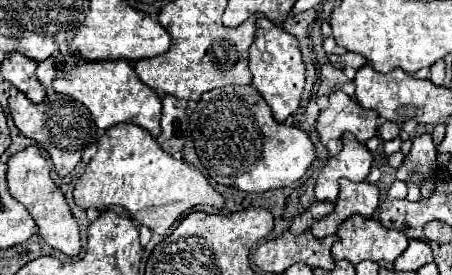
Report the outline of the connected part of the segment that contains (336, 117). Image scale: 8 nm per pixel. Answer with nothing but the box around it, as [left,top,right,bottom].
[317,90,379,154]

